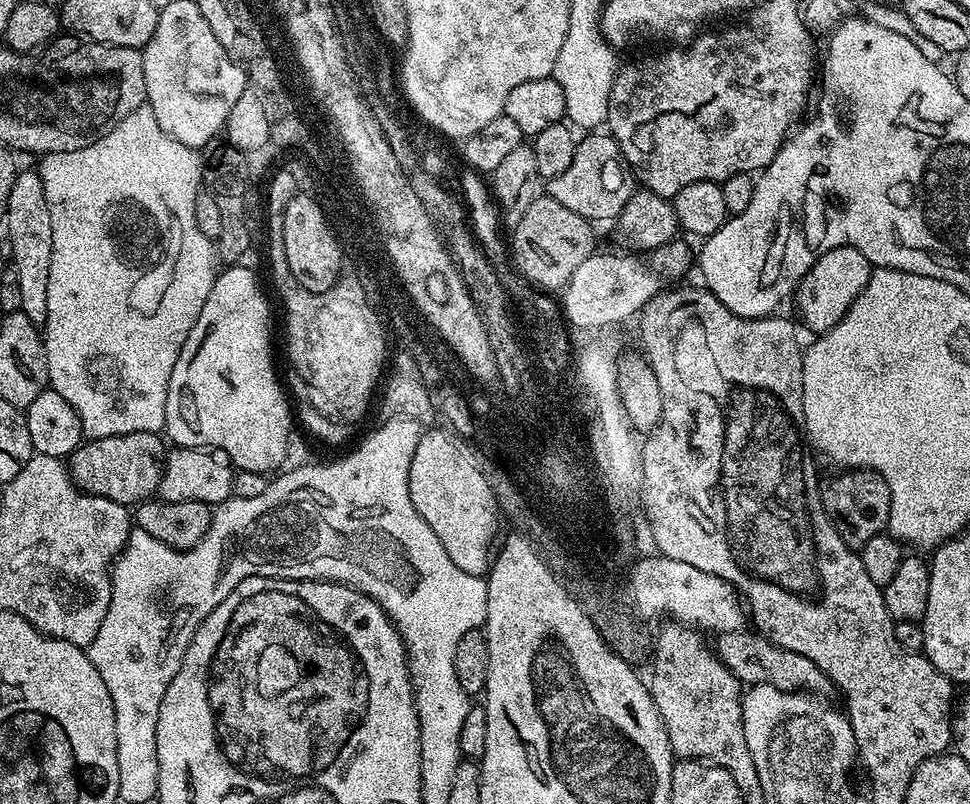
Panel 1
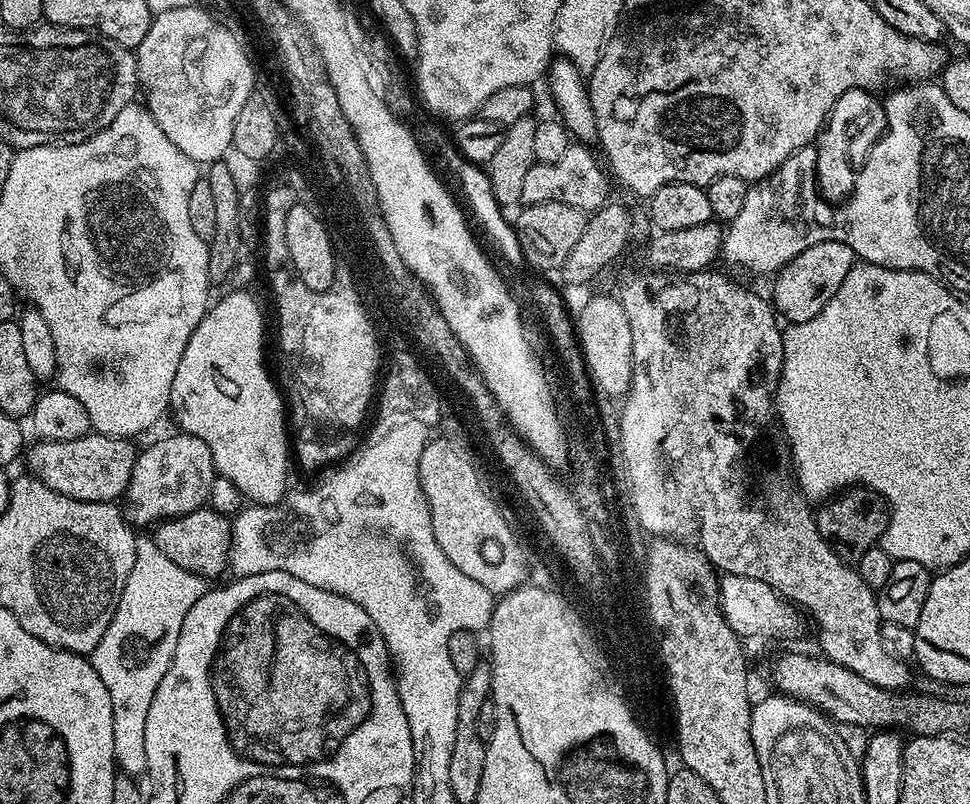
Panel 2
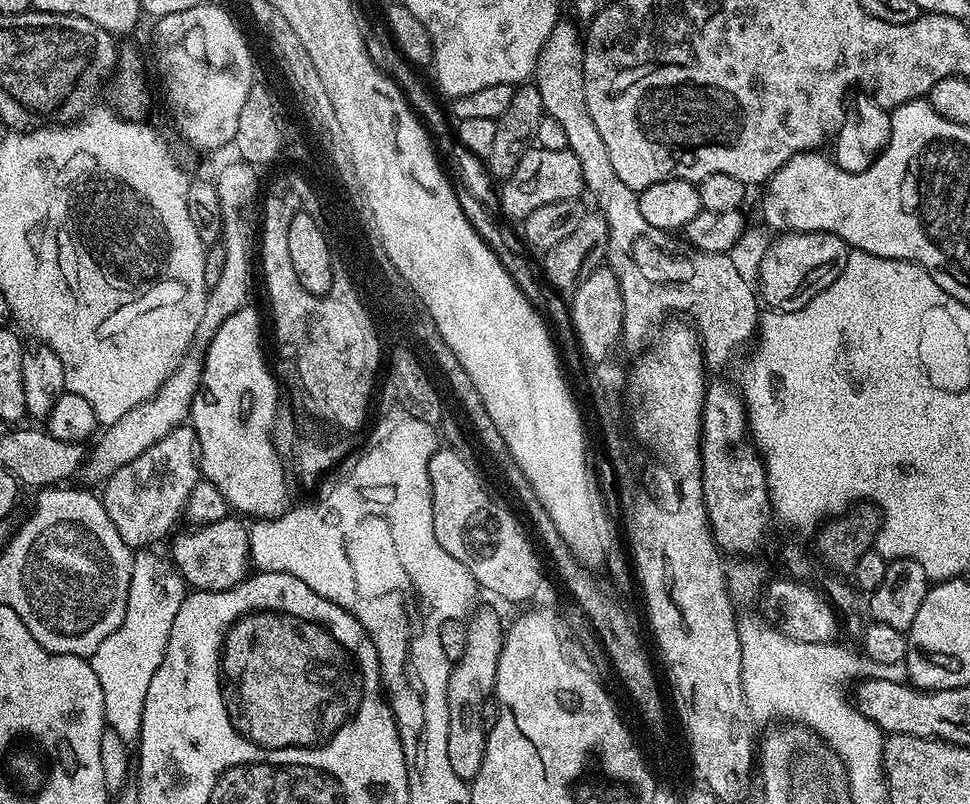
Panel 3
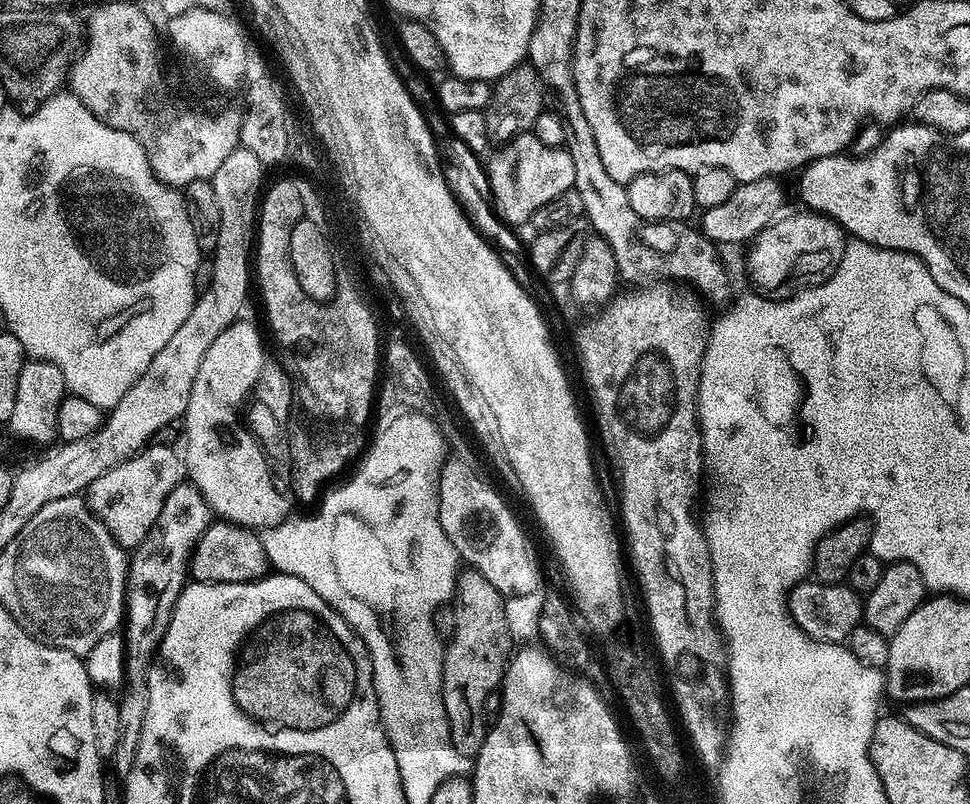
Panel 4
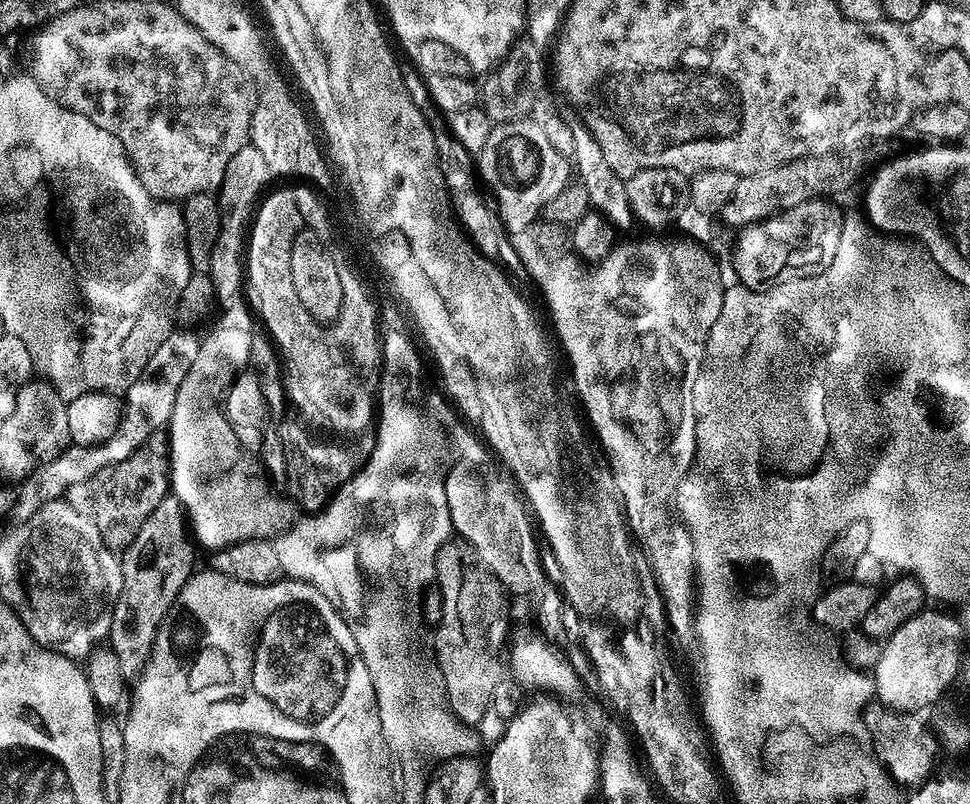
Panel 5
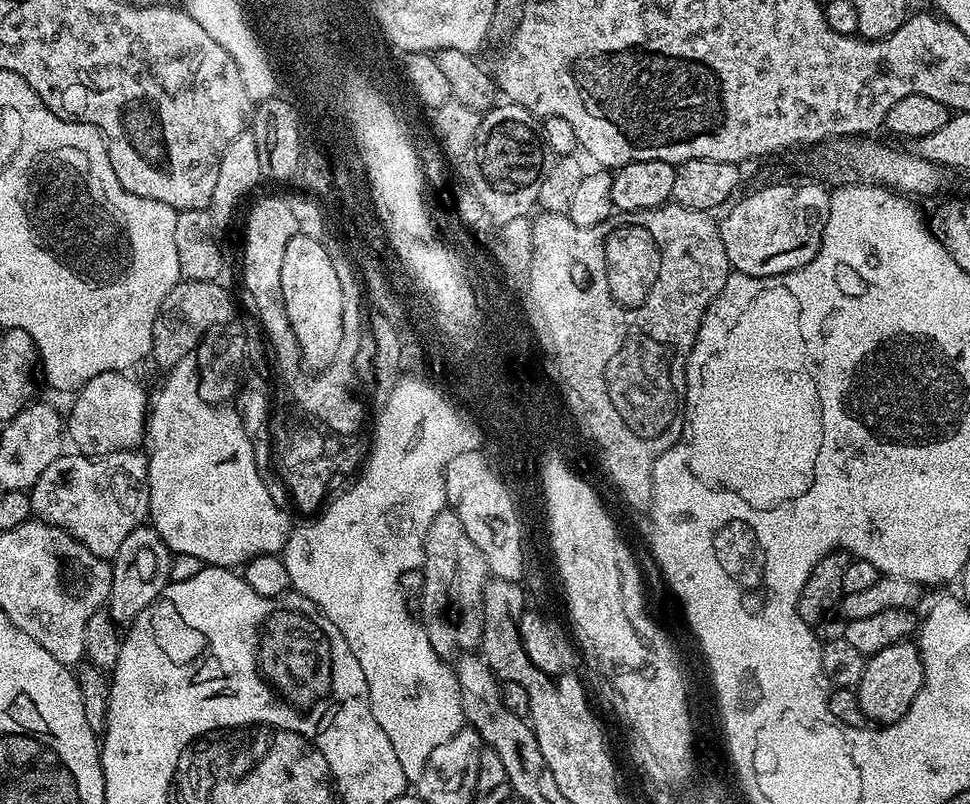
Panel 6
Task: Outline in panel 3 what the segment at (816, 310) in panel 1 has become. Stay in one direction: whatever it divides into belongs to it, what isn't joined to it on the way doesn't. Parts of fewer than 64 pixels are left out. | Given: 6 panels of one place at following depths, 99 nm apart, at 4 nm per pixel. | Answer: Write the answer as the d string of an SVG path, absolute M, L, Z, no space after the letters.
M790 232L781 237L764 249L758 296L765 305L769 304L769 309L777 312L802 310L842 274L850 248L835 232Z

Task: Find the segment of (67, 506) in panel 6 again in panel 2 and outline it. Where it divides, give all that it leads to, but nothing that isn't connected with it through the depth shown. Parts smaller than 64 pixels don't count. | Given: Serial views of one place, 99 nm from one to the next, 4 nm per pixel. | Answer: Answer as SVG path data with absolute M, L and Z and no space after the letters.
M173 432L173 436L154 441L136 457L128 489L122 497L124 518L133 529L151 529L164 520L173 520L176 516L193 512L195 508L205 507L214 479L210 446L206 446L202 438L194 438L188 432Z

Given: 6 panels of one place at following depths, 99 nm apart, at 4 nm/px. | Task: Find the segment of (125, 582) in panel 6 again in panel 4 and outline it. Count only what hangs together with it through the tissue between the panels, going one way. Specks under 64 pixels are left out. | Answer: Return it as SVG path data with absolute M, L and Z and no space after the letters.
M182 482L174 486L170 494L166 494L166 502L162 502L162 514L158 514L158 522L131 553L122 621L126 683L122 688L124 697L120 696L118 700L121 712L121 738L112 760L116 766L117 777L128 776L130 766L134 764L138 738L142 734L142 722L146 718L148 672L154 667L154 657L170 626L172 611L178 602L180 591L189 579L192 552L213 520L214 513L202 498L200 491L190 482Z

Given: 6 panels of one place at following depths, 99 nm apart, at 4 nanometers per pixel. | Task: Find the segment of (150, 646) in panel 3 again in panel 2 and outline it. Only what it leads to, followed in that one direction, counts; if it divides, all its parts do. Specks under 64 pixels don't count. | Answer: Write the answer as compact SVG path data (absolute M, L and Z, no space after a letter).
M137 539L134 570L130 570L130 578L126 578L126 586L122 590L122 598L116 607L110 626L106 626L106 634L102 634L102 642L90 654L90 659L98 678L106 685L110 694L110 702L114 710L114 754L117 767L123 775L140 778L148 771L146 766L146 714L150 710L150 702L154 702L154 690L158 690L158 682L170 670L170 662L174 658L174 646L178 646L178 634L182 634L182 622L186 622L186 614L190 614L190 606L198 602L206 591L205 577L194 574L190 570L182 570L175 562L170 562L162 550L158 550L155 539Z

